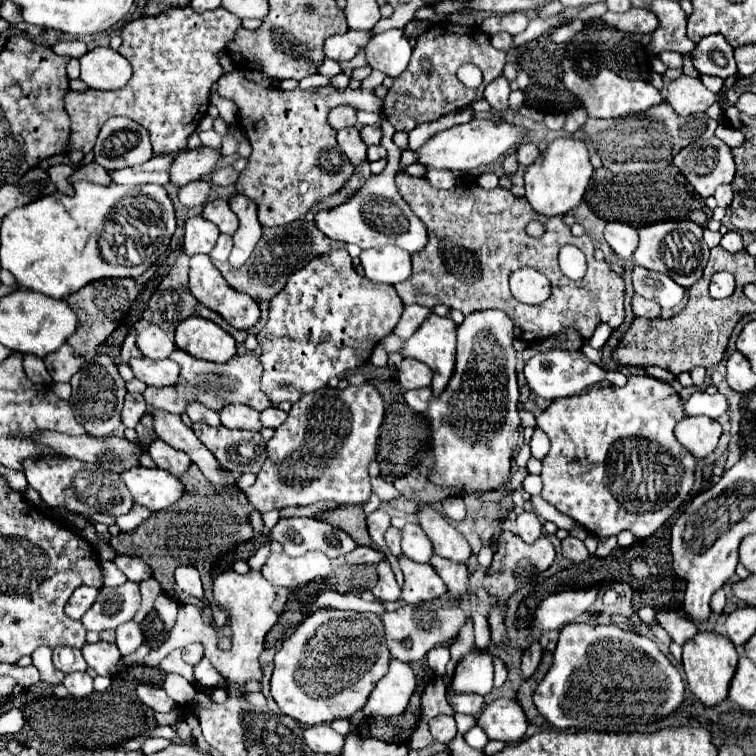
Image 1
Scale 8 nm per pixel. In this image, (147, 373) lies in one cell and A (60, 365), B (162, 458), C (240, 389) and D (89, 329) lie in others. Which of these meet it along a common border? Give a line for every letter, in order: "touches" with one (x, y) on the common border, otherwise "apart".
A: apart
B: apart
C: touches (177, 376)
D: apart

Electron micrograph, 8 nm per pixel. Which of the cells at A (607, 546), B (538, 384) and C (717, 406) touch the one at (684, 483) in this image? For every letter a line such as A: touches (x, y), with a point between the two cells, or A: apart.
A: touches (607, 536)
B: touches (578, 393)
C: touches (682, 408)

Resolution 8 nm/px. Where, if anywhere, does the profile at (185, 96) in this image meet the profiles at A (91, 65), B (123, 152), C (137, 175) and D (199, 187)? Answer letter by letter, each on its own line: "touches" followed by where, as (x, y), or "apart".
A: touches (126, 83)
B: touches (132, 120)
C: touches (164, 154)
D: apart

